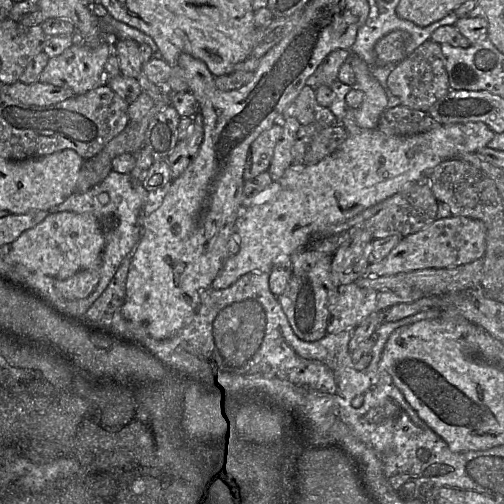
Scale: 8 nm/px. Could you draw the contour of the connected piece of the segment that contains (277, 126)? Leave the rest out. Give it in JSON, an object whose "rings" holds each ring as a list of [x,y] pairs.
{"rings":[[[277,121],[253,141],[244,169],[245,180],[253,179],[269,169],[274,149],[281,138],[282,132],[282,121]]]}

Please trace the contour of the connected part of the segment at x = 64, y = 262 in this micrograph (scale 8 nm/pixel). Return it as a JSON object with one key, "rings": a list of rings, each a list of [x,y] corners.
{"rings":[[[69,211],[51,212],[42,222],[24,231],[9,245],[9,258],[31,271],[67,279],[79,271],[97,266],[104,246],[102,227],[94,215]]]}

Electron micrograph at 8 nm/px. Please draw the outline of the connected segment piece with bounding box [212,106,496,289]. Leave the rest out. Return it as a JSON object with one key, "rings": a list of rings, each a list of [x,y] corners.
{"rings":[[[347,106],[346,115],[341,121],[346,129],[346,139],[332,154],[313,165],[293,163],[280,179],[273,181],[269,188],[254,198],[252,206],[241,212],[236,222],[231,255],[212,282],[213,288],[227,288],[251,272],[270,273],[274,265],[305,247],[313,235],[325,227],[351,219],[397,194],[406,185],[428,175],[445,160],[463,153],[474,153],[486,147],[496,134],[485,123],[468,122],[439,125],[427,132],[413,135],[387,135],[378,127],[371,129],[360,127],[356,122],[356,112],[357,109]]]}

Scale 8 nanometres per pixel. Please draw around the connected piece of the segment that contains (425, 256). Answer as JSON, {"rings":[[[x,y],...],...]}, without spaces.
{"rings":[[[453,215],[438,218],[422,230],[403,237],[382,260],[373,261],[368,275],[385,276],[425,268],[449,268],[483,258],[486,251],[486,227],[480,220]]]}

